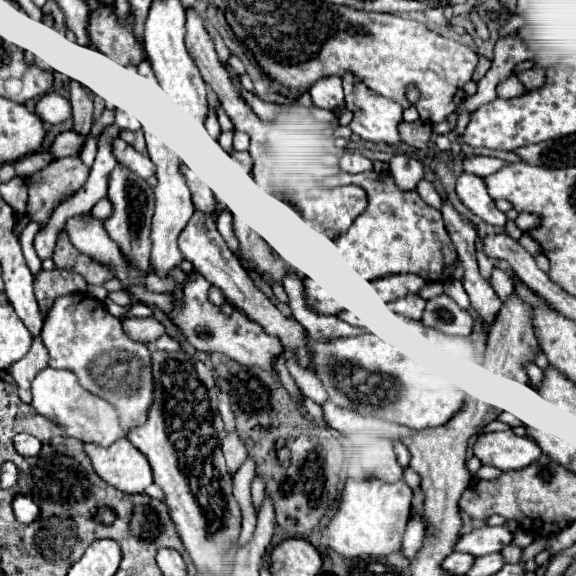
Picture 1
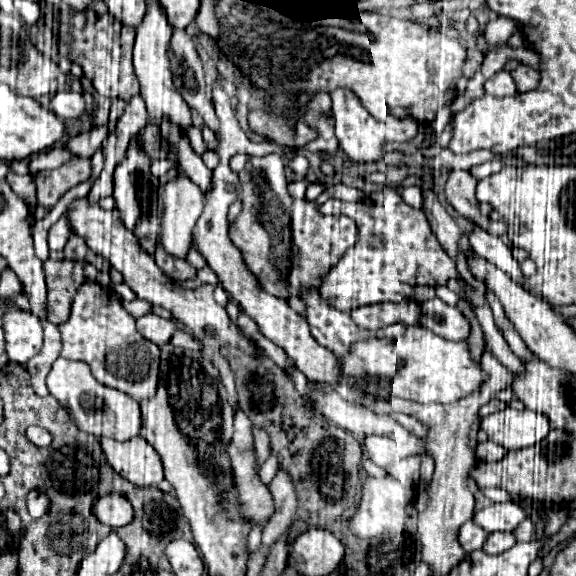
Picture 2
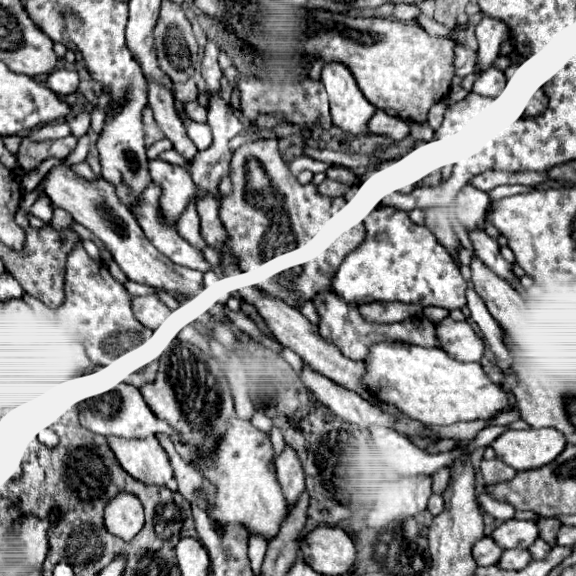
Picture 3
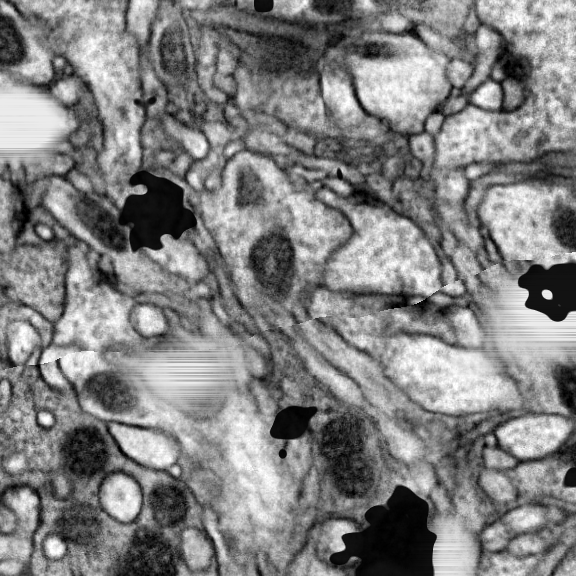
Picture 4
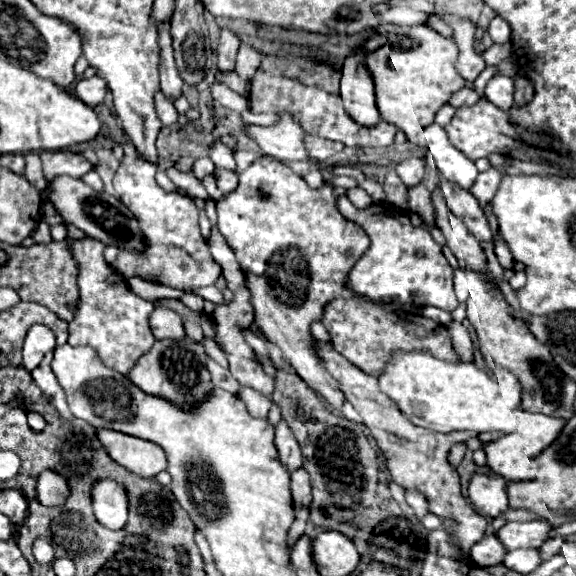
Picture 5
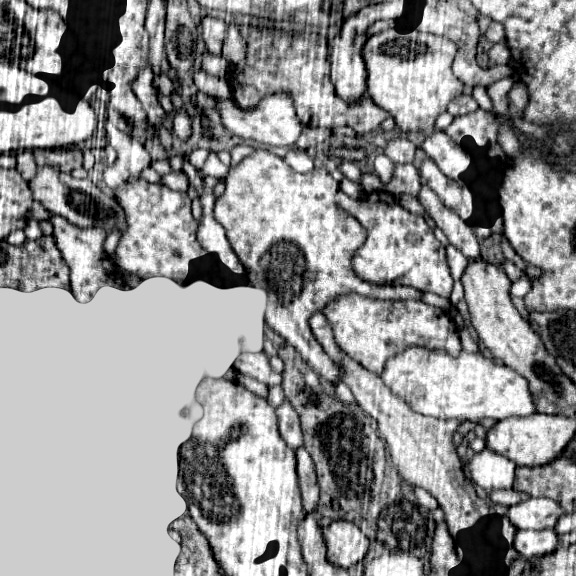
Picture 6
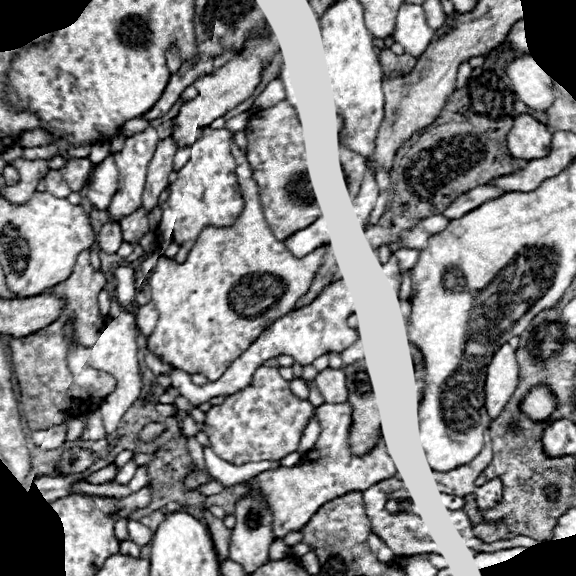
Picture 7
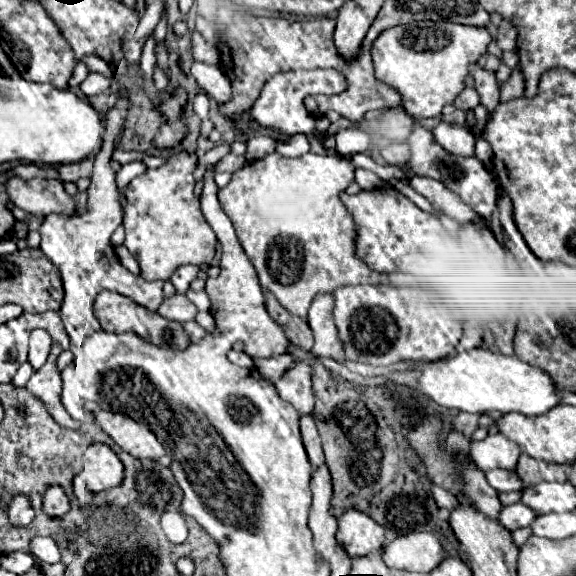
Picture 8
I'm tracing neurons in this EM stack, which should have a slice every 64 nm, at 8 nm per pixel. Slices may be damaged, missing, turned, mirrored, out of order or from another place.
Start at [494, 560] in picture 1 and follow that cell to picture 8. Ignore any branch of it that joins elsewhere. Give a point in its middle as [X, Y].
[555, 526]

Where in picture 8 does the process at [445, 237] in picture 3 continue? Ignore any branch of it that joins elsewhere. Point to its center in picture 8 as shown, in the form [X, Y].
[396, 154]

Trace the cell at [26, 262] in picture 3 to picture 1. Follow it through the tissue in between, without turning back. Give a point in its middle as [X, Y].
[48, 285]

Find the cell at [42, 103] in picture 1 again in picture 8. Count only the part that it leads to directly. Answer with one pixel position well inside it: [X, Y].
[97, 83]

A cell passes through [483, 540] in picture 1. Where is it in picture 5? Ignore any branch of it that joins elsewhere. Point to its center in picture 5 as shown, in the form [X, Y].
[531, 535]

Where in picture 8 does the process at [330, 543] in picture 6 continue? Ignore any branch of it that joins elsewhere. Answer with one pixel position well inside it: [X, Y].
[360, 536]

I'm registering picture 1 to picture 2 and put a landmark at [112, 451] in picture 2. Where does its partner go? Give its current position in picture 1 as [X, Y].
[100, 456]

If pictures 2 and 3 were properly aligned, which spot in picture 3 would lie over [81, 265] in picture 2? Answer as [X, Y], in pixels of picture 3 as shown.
[68, 238]

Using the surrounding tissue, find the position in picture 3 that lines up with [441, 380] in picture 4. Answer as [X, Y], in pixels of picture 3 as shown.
[439, 392]

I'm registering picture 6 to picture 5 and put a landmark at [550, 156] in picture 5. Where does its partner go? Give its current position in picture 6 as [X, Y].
[550, 158]

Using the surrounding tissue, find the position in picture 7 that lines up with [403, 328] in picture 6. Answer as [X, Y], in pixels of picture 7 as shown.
[279, 162]

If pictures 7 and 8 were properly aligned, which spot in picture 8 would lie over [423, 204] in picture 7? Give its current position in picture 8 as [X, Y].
[322, 410]

